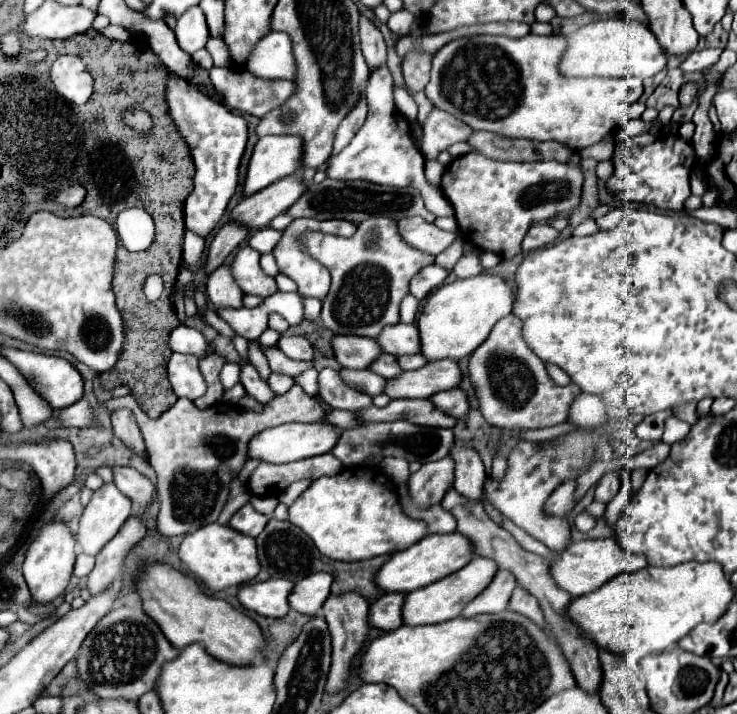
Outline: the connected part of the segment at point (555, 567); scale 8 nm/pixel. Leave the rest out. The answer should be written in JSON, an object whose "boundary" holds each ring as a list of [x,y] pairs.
{"boundary":[[[601,538],[601,540],[571,542],[557,556],[557,560],[549,566],[549,574],[561,590],[569,592],[573,598],[579,598],[579,596],[585,596],[585,594],[597,590],[599,586],[603,586],[605,582],[609,582],[611,578],[615,578],[623,572],[637,572],[645,566],[647,566],[647,562],[643,556],[633,556],[633,554],[621,550],[621,546],[617,546],[615,538]]]}

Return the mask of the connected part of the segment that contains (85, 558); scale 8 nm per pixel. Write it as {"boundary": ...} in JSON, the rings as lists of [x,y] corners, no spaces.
{"boundary":[[[79,554],[77,556],[77,562],[75,562],[75,568],[73,568],[73,576],[77,578],[83,578],[87,576],[95,566],[95,558],[89,556],[89,554]]]}

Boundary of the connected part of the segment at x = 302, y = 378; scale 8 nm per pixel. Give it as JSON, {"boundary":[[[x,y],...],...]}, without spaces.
{"boundary":[[[307,368],[305,372],[301,372],[299,376],[293,378],[295,384],[299,384],[309,396],[317,396],[317,370],[315,368]]]}

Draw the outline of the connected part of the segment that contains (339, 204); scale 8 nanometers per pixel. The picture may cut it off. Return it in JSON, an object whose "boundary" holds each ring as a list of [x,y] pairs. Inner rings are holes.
{"boundary":[[[323,180],[321,184],[311,184],[303,196],[287,210],[291,218],[315,218],[315,220],[331,220],[341,218],[349,220],[353,224],[363,222],[371,216],[389,216],[395,220],[407,218],[407,216],[423,216],[427,222],[435,220],[435,214],[431,214],[421,198],[421,192],[415,188],[389,188],[369,182],[337,182],[337,180]]]}

